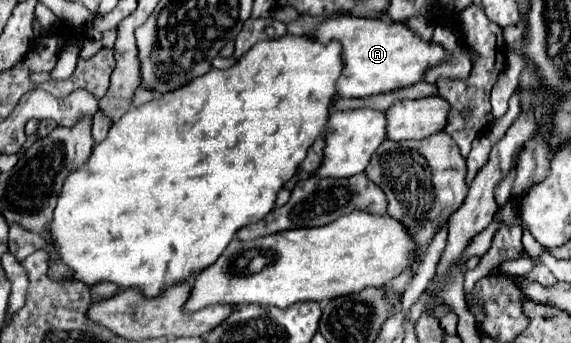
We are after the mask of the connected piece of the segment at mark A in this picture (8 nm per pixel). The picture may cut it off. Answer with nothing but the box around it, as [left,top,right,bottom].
[310,16,448,98]

